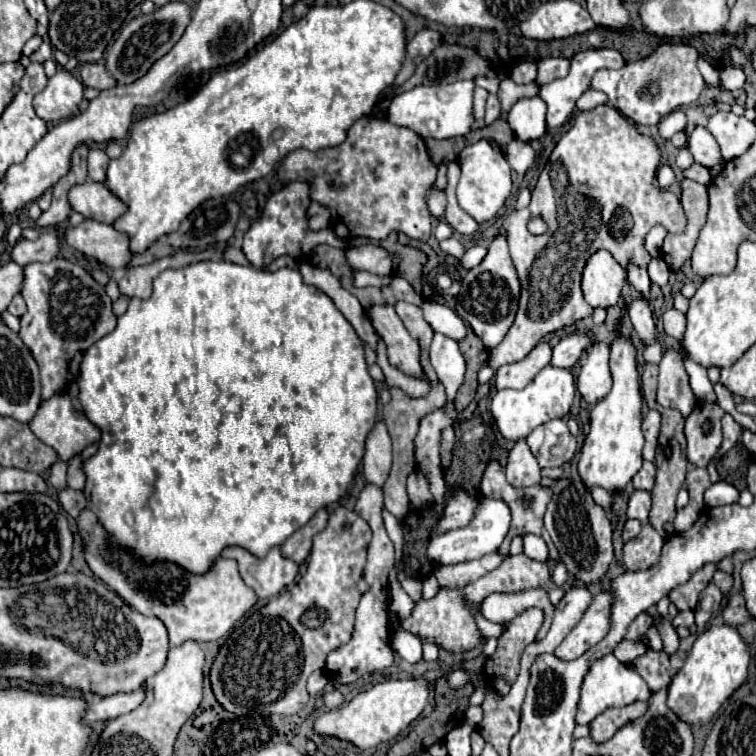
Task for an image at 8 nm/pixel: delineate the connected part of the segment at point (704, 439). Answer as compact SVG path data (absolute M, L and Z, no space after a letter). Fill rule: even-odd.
M697 403L685 421L687 459L695 467L707 467L721 445L723 409L717 403Z

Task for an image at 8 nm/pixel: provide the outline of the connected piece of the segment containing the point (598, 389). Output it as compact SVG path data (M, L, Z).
M595 343L581 363L581 371L577 377L577 391L591 405L601 401L605 393L611 389L611 373L609 373L609 345Z

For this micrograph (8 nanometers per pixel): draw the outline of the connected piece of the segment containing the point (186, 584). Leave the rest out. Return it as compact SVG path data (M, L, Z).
M85 509L79 519L79 533L85 541L85 561L91 571L103 579L119 597L123 597L133 609L143 615L159 617L169 631L169 645L177 647L189 639L217 641L223 639L231 627L259 601L257 593L245 585L239 575L237 561L217 559L209 573L193 575L175 563L141 565L129 551L117 551L107 539L105 529L97 523L97 517Z

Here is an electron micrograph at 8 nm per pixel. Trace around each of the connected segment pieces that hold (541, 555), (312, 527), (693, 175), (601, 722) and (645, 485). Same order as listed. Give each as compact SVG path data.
M523 535L523 547L525 547L525 555L535 559L535 561L547 561L547 545L541 537L537 535Z
M319 509L319 511L309 519L307 525L303 525L301 529L297 529L297 533L293 533L293 535L285 541L285 545L281 545L283 555L289 557L289 559L293 559L295 563L303 563L303 561L307 559L309 551L311 551L311 541L313 541L313 537L315 537L321 529L325 529L327 521L329 521L327 509Z
M693 163L689 169L685 169L685 171L683 171L683 177L693 179L693 181L703 183L703 185L709 185L709 181L711 181L711 171L709 171L707 167L703 167L703 165Z
M643 701L631 703L627 707L619 707L619 709L611 707L611 709L603 711L589 725L591 739L595 743L605 743L607 739L611 739L617 733L617 729L625 727L629 721L639 719L645 711L647 711L647 703L643 703Z
M643 461L643 467L641 471L633 477L633 487L635 489L645 489L645 491L651 491L653 489L653 483L655 483L655 463L651 461Z

